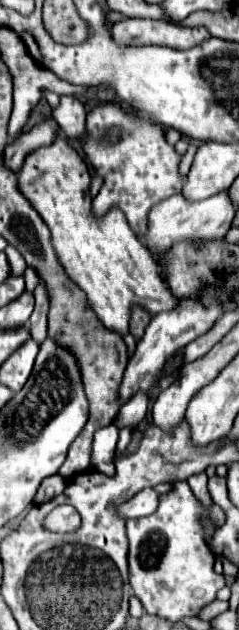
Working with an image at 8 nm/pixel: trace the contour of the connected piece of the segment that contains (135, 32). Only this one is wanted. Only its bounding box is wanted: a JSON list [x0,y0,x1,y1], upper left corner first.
[112,19,210,49]

